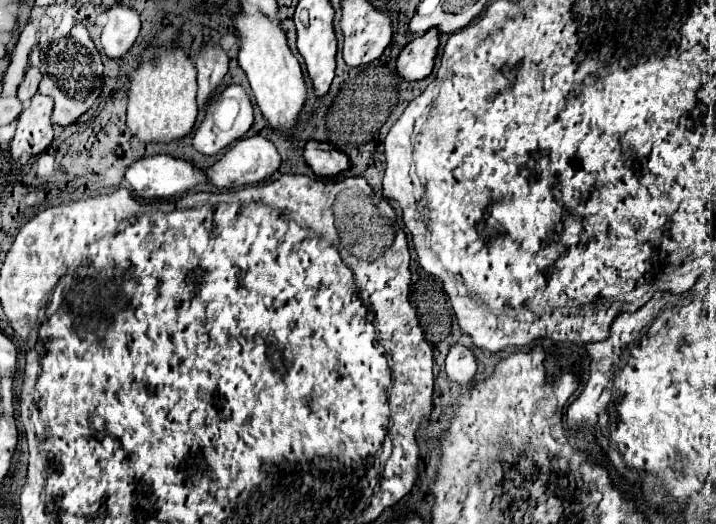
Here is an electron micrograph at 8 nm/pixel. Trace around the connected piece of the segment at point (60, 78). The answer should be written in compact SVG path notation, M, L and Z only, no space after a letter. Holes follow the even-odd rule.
M75 24L67 34L59 34L59 32L43 32L39 38L39 48L41 48L41 66L39 70L35 66L29 66L19 90L17 90L17 98L27 104L31 100L31 96L37 92L47 94L55 100L55 108L53 108L53 122L61 124L61 126L69 126L73 124L79 116L83 116L101 96L101 88L103 88L103 62L101 62L101 54L95 48L95 42L85 36L89 34L87 28L83 24ZM57 36L61 36L61 40L57 40ZM41 80L41 84L39 84Z

